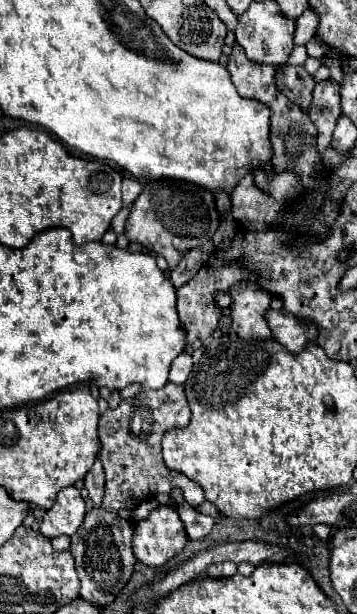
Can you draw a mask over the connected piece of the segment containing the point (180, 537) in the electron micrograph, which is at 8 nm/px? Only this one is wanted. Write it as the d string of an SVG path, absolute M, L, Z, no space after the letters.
M160 504L148 518L136 522L132 548L142 564L164 566L172 556L184 550L186 542L188 536L176 508Z

